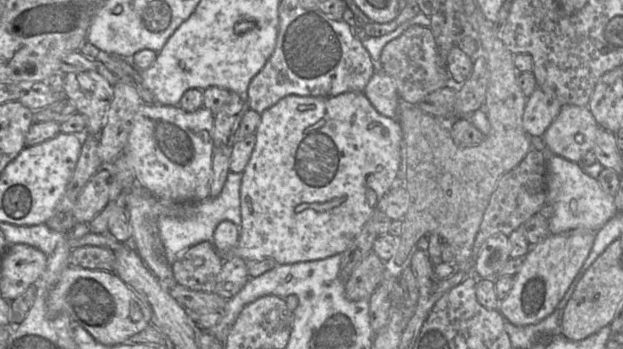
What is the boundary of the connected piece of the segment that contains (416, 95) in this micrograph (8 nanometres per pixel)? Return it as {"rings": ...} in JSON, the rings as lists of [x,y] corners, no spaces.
{"rings":[[[412,25],[382,49],[380,68],[395,82],[401,101],[417,104],[435,90],[446,87],[451,78],[446,63],[439,55],[429,27]]]}

